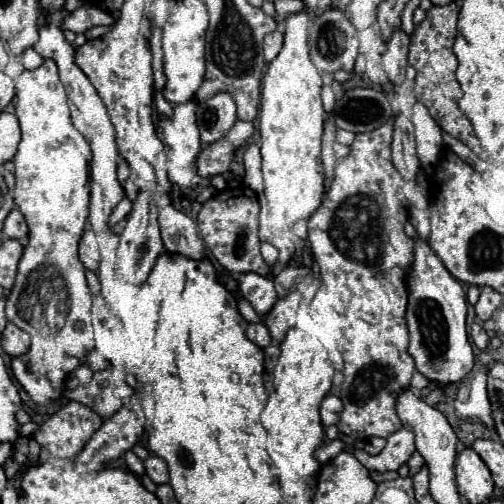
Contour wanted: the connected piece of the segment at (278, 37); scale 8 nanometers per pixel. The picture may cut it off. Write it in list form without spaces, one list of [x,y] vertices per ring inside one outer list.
[[[273,31],[273,33],[265,35],[265,41],[263,41],[265,63],[271,63],[277,57],[277,53],[281,51],[281,45],[283,45],[283,35],[279,31]]]

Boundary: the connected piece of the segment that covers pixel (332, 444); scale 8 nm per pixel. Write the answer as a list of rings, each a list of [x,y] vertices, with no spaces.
[[[341,439],[329,441],[329,443],[325,443],[325,445],[321,445],[321,447],[317,449],[315,457],[317,457],[317,461],[319,461],[319,463],[327,463],[327,461],[331,461],[337,453],[341,453],[341,451],[343,451],[343,447],[345,447],[345,443],[343,443]]]

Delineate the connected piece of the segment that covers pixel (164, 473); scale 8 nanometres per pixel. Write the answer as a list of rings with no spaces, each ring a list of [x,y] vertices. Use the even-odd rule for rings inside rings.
[[[151,455],[147,461],[145,461],[145,469],[147,469],[147,475],[157,483],[169,483],[169,471],[167,471],[167,463],[163,463],[163,459],[159,459],[157,455]]]

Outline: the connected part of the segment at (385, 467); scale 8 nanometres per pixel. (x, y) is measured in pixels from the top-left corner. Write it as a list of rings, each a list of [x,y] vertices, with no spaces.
[[[399,429],[387,437],[387,445],[379,455],[355,449],[355,457],[371,471],[397,471],[415,451],[415,439],[409,429]]]

